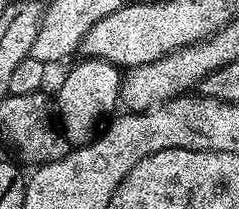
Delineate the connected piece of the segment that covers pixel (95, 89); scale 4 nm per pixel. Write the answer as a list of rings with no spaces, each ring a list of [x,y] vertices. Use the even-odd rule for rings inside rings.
[[[85,57],[80,61],[82,63],[75,64],[66,73],[65,80],[57,91],[57,99],[55,95],[55,111],[59,116],[59,126],[65,132],[65,140],[73,147],[92,143],[106,120],[118,110],[123,74],[122,68],[108,63],[105,59]]]

